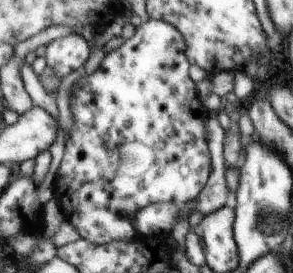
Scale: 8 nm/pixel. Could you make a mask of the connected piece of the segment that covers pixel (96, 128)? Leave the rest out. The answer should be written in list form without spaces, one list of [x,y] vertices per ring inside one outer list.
[[[148,19],[145,23],[136,26],[133,35],[124,40],[121,46],[105,53],[93,74],[83,74],[73,84],[69,103],[75,124],[70,140],[65,141],[65,156],[58,170],[54,197],[64,213],[64,218],[73,225],[81,239],[98,245],[119,241],[125,243],[129,239],[133,239],[134,236],[139,236],[131,222],[138,211],[155,203],[185,204],[193,201],[195,196],[200,194],[199,188],[204,188],[209,176],[211,176],[211,154],[207,152],[208,142],[205,142],[206,122],[203,112],[206,109],[197,100],[195,84],[187,76],[188,57],[186,54],[183,54],[183,50],[186,50],[186,44],[181,32],[165,21]]]

